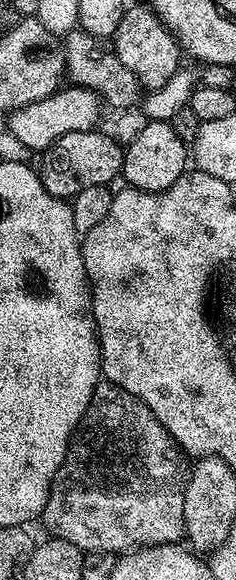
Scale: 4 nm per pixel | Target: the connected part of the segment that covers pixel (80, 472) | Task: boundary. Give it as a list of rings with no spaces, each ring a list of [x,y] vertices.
[[[102,381],[94,389],[94,397],[90,397],[90,405],[86,409],[82,421],[76,426],[76,432],[73,433],[72,439],[68,443],[68,452],[58,469],[58,473],[54,473],[50,497],[44,506],[42,524],[44,523],[45,529],[48,530],[47,534],[51,538],[70,541],[70,545],[78,545],[78,549],[85,553],[90,551],[127,553],[137,548],[179,544],[185,538],[183,497],[189,481],[186,469],[184,473],[184,462],[186,462],[186,459],[180,448],[172,442],[172,438],[168,436],[167,429],[161,425],[158,417],[154,417],[150,413],[150,409],[143,401],[135,399],[133,395],[126,393],[118,385]]]

